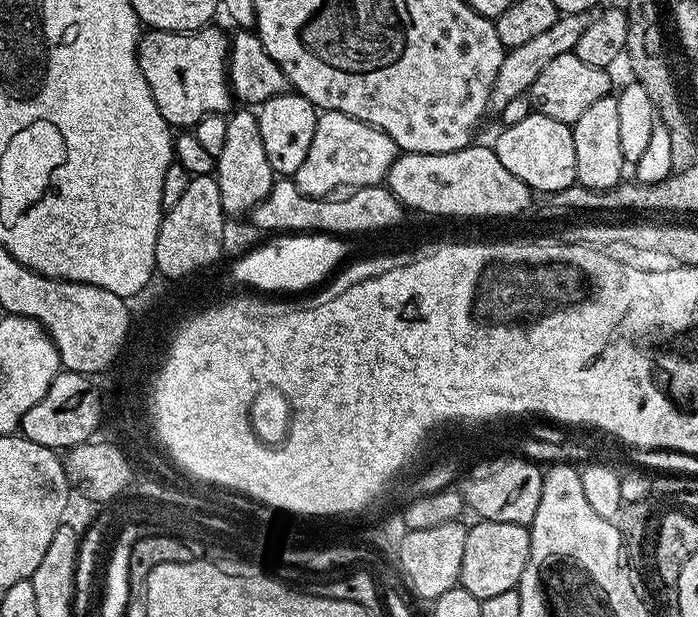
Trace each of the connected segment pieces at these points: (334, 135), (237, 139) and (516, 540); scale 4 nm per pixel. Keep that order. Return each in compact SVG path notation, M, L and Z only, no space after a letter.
M321 111L316 117L310 154L306 154L306 162L298 166L294 179L298 190L302 190L302 194L307 196L326 197L341 190L383 185L397 155L396 143L381 128L375 128L341 112Z
M233 111L228 116L226 126L226 142L222 154L215 157L214 175L218 182L218 190L222 194L222 206L225 217L240 216L251 213L253 208L270 194L274 183L274 173L270 166L270 158L266 158L266 146L262 146L260 133L260 117L255 111Z
M477 519L475 523L466 534L459 587L470 590L470 594L479 600L513 591L519 585L522 570L526 570L526 562L530 558L529 529L514 522Z

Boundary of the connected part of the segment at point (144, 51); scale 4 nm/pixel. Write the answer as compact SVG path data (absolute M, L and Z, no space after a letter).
M216 26L200 28L197 32L148 30L141 35L136 57L142 78L146 78L146 86L150 86L162 118L173 129L191 129L202 118L227 113L233 107L234 97L228 87L229 43L229 37L224 37Z

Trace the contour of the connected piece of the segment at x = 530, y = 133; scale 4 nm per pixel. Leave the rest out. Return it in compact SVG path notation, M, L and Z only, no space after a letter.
M533 110L528 113L526 118L522 118L522 122L509 124L503 130L505 132L494 141L498 162L502 162L502 166L506 166L506 170L510 170L510 174L514 174L514 178L526 182L526 186L531 188L533 193L545 192L545 194L551 194L561 192L576 183L574 138L569 125L558 122L554 118L546 118L546 114Z

